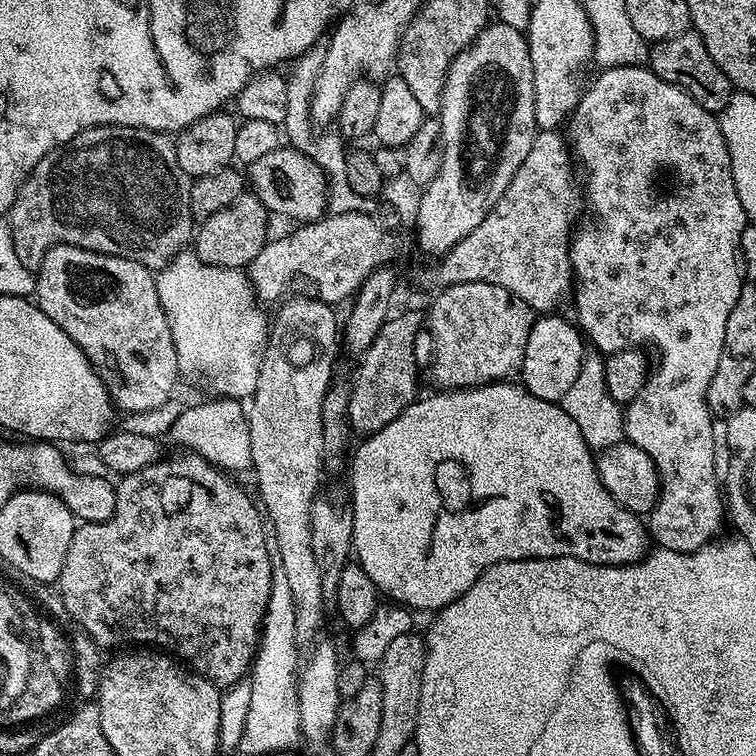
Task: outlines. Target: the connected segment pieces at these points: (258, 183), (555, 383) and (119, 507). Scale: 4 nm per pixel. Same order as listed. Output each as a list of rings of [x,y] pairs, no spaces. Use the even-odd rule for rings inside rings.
[[[281,146],[270,150],[258,162],[247,165],[246,180],[251,195],[256,196],[266,206],[273,217],[285,216],[292,222],[315,222],[329,211],[328,177],[318,163],[312,161],[298,149]]]
[[[544,314],[533,319],[519,375],[524,376],[522,387],[534,394],[534,398],[560,402],[583,368],[586,340],[579,327],[571,319],[568,320],[563,320],[560,314]]]
[[[195,454],[180,455],[184,456],[176,456],[173,460],[161,458],[156,463],[138,470],[137,473],[119,477],[118,483],[115,485],[116,509],[114,514],[106,522],[81,523],[77,527],[74,538],[70,540],[70,551],[66,554],[66,562],[62,562],[58,589],[61,600],[65,603],[67,619],[73,620],[77,624],[75,627],[86,633],[95,644],[100,645],[101,649],[108,650],[108,648],[116,647],[119,649],[121,646],[159,646],[165,653],[183,661],[191,671],[197,672],[199,676],[205,676],[211,684],[225,690],[233,684],[243,681],[251,673],[252,659],[256,657],[256,647],[260,644],[260,628],[264,625],[264,615],[270,598],[274,556],[270,551],[269,537],[268,540],[264,537],[266,524],[262,519],[262,512],[257,501],[253,497],[252,501],[232,481],[235,479],[229,473],[215,468],[203,457]]]

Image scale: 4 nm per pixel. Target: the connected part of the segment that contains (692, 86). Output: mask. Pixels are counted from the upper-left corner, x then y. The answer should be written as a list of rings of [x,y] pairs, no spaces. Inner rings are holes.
[[[694,30],[683,32],[669,40],[655,41],[650,48],[650,67],[654,74],[658,74],[658,78],[686,90],[686,94],[690,94],[694,102],[698,102],[707,112],[713,114],[722,111],[726,102],[730,102],[734,91],[730,78],[722,74],[718,62],[710,58],[706,42],[702,42],[702,38]]]

